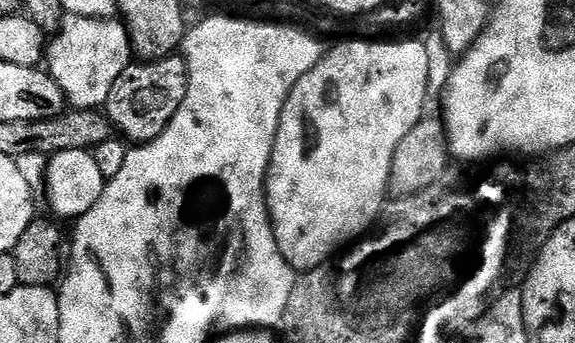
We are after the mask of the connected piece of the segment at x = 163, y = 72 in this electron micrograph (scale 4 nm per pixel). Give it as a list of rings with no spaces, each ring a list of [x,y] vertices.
[[[182,55],[132,62],[121,70],[120,77],[109,91],[105,111],[107,117],[111,119],[112,129],[124,141],[135,146],[148,144],[151,140],[157,139],[169,126],[181,102],[185,102],[185,94],[188,90],[187,61]]]

